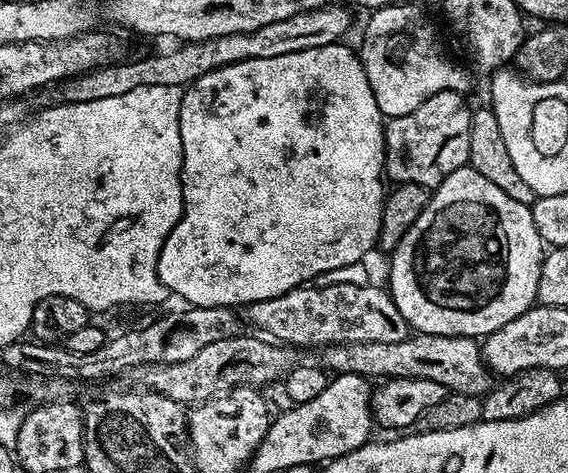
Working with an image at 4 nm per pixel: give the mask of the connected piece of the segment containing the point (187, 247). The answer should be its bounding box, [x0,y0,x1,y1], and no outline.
[158,43,386,307]

